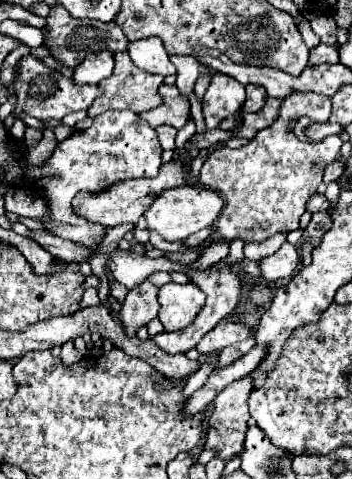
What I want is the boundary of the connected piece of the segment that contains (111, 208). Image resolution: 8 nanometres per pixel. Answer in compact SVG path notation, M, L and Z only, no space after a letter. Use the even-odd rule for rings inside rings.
M169 161L167 165L161 167L157 177L149 177L149 179L125 179L125 181L117 181L111 187L107 187L105 191L99 193L79 193L73 199L73 211L79 217L85 217L89 223L101 223L107 229L121 225L121 223L137 223L137 219L143 215L143 211L147 209L147 203L151 203L151 199L155 199L155 195L159 195L165 189L173 189L179 185L187 183L187 173L183 171L179 161Z

